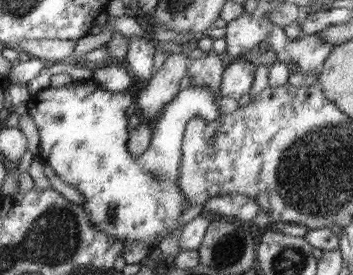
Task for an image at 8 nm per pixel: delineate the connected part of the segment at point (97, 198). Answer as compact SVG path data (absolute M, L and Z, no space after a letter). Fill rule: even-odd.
M88 79L74 81L69 86L53 84L34 95L26 102L28 113L33 117L39 133L39 155L48 162L54 173L65 183L75 187L85 197L82 209L91 222L126 243L142 242L150 247L156 247L166 235L171 235L188 207L185 197L178 187L182 159L182 144L186 124L195 116L205 121L216 121L222 116L219 104L213 98L213 93L203 87L189 87L178 93L173 103L168 104L155 124L155 139L142 155L134 156L126 149L128 125L126 125L126 107L132 105L132 95L126 91L110 93L100 85Z

